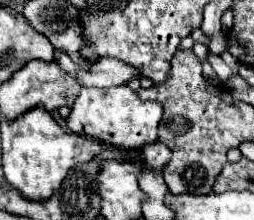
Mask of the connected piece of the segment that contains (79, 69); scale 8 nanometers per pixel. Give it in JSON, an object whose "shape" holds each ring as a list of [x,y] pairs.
{"shape":[[[59,52],[57,64],[61,70],[71,74],[79,86],[95,86],[95,88],[109,88],[109,86],[119,86],[127,84],[127,80],[139,76],[137,68],[115,60],[115,58],[99,58],[89,64],[89,70],[83,68],[81,64],[73,62],[65,52]]]}

